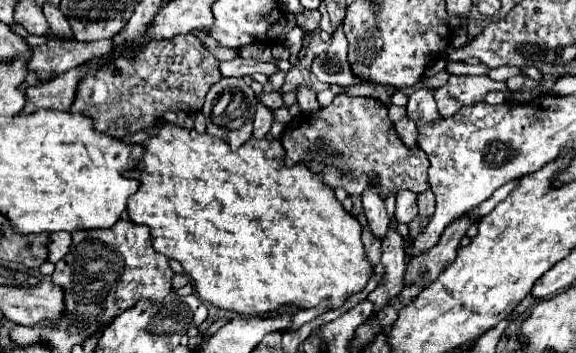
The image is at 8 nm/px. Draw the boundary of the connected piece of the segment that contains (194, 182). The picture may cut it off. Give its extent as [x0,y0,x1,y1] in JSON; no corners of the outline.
[128,125,374,317]

